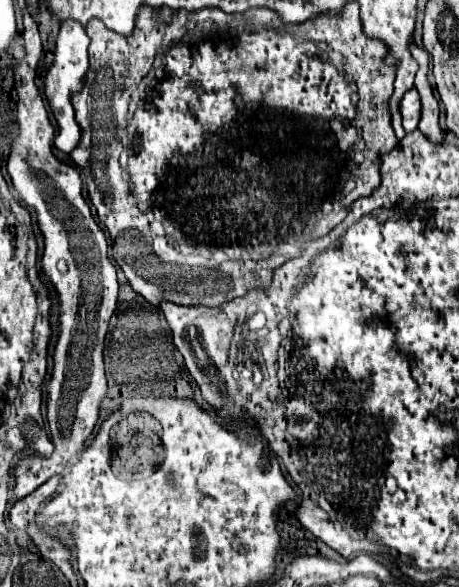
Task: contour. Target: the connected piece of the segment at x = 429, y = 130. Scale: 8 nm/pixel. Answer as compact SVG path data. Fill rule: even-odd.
M411 45L411 53L415 55L417 63L419 63L419 71L415 77L415 89L421 95L421 103L423 103L423 115L419 121L419 131L433 143L443 143L443 133L439 127L439 105L437 99L433 97L433 89L427 81L427 63L429 63L429 55L425 49L419 49L417 45Z

